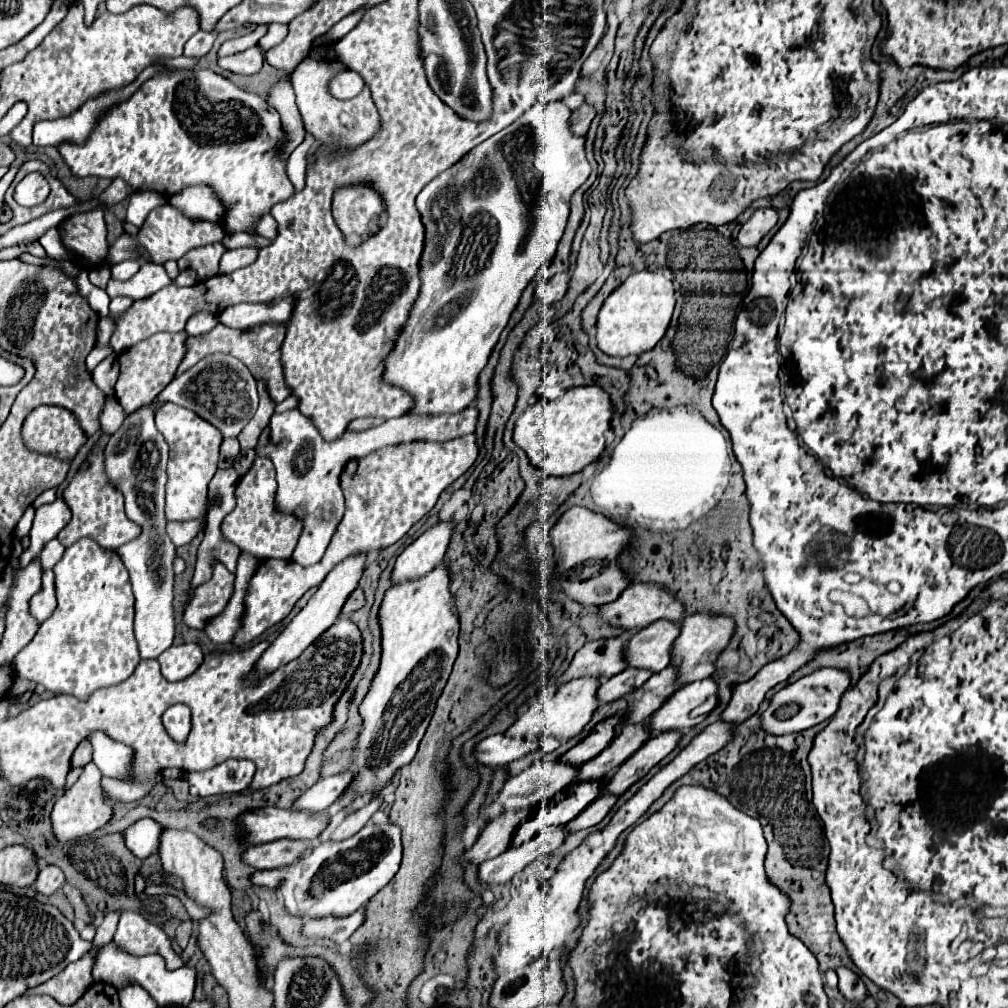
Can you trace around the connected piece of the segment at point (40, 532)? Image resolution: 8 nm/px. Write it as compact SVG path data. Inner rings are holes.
M62 498L54 500L52 504L40 506L36 510L36 518L30 530L30 548L26 552L22 552L20 556L20 564L26 566L32 562L34 556L40 554L40 550L44 548L46 542L50 542L52 538L58 536L58 532L70 522L70 508L66 506L66 502Z

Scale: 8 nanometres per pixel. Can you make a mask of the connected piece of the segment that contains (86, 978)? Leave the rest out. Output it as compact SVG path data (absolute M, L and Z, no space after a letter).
M94 952L86 954L84 958L70 964L66 970L62 970L62 974L50 978L48 982L40 984L38 988L28 990L26 994L48 994L64 1006L76 1004L76 1000L80 1000L82 992L86 992L86 988L94 982L90 976L92 964L94 964Z

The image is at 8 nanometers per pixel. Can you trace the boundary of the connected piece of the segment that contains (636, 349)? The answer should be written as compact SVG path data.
M636 272L620 288L616 288L604 302L598 322L596 340L608 356L630 356L652 350L668 330L676 306L674 286L660 272Z

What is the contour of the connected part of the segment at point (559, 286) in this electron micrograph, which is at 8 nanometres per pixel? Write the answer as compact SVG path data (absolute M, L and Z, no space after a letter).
M562 272L562 274L552 276L548 282L542 282L542 284L536 288L536 298L538 298L538 302L544 304L544 306L556 304L556 302L562 300L562 296L566 294L568 284L570 284L570 274L568 274L568 272Z

